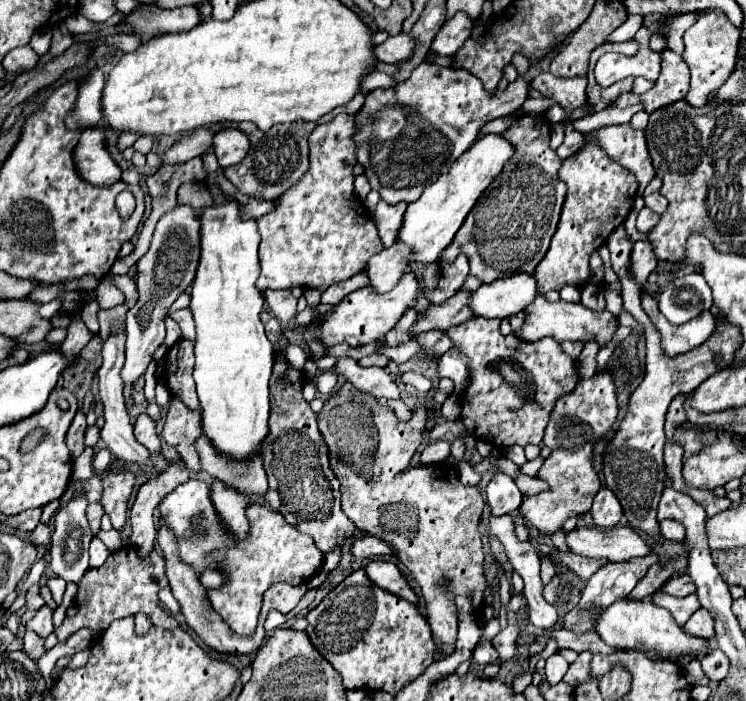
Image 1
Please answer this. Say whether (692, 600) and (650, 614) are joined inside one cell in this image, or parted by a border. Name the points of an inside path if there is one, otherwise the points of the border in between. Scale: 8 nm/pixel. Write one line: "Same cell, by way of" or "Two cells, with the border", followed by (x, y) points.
Two cells, with the border (651, 596), (651, 600), (658, 607), (663, 607), (670, 611), (674, 621), (680, 627), (683, 627)

